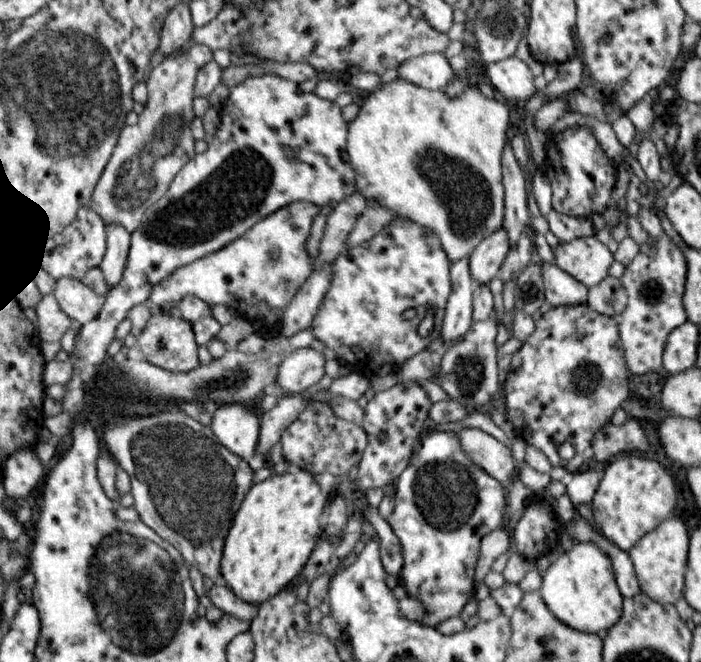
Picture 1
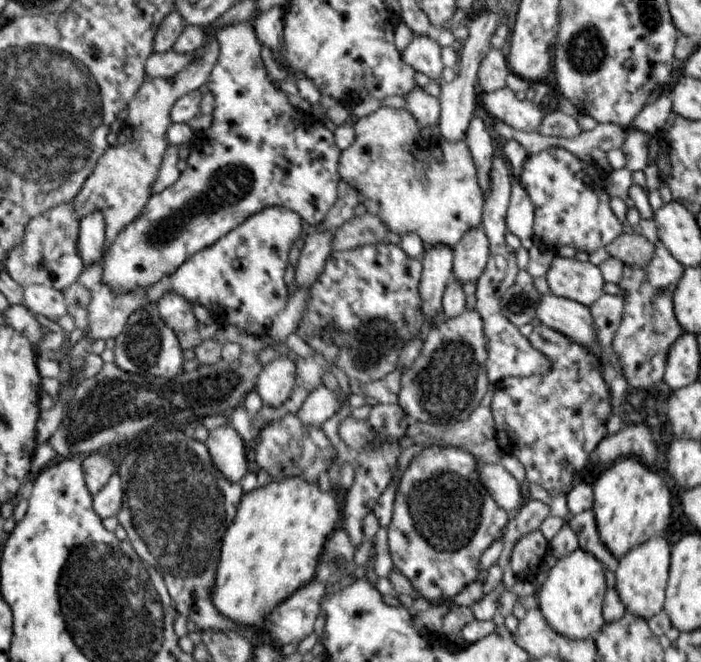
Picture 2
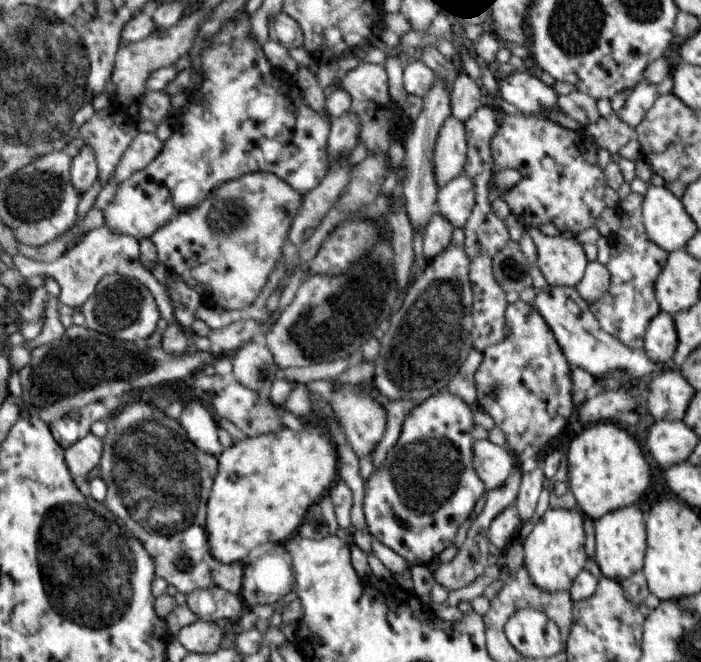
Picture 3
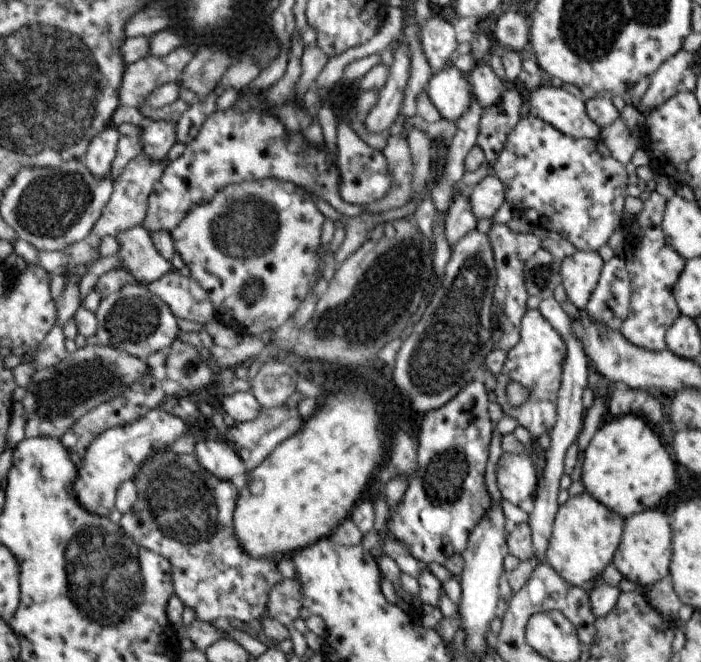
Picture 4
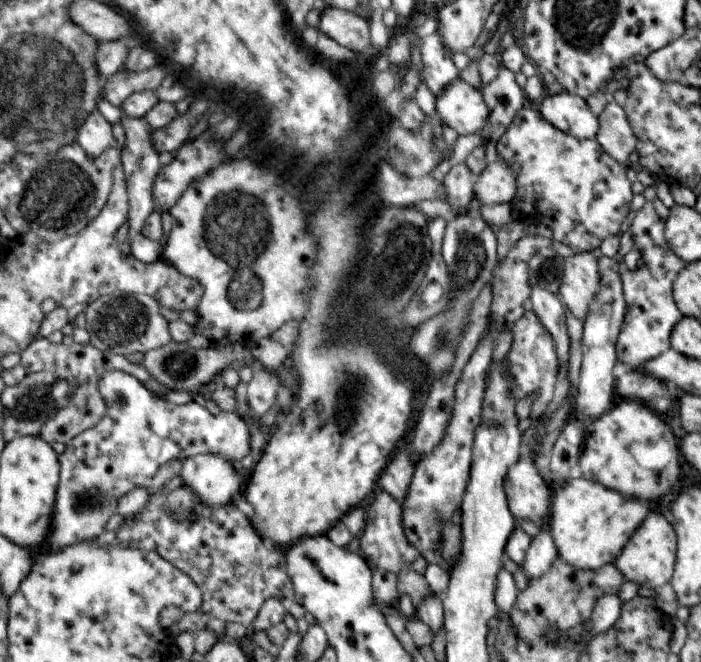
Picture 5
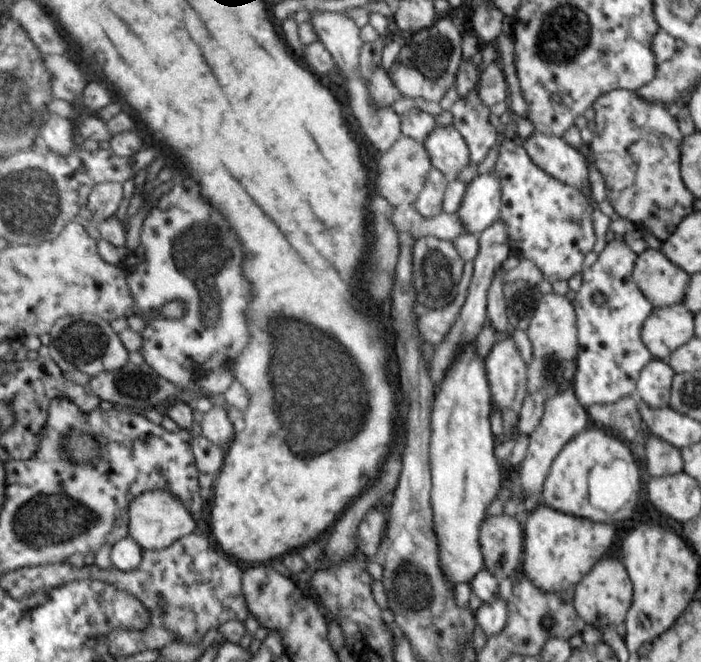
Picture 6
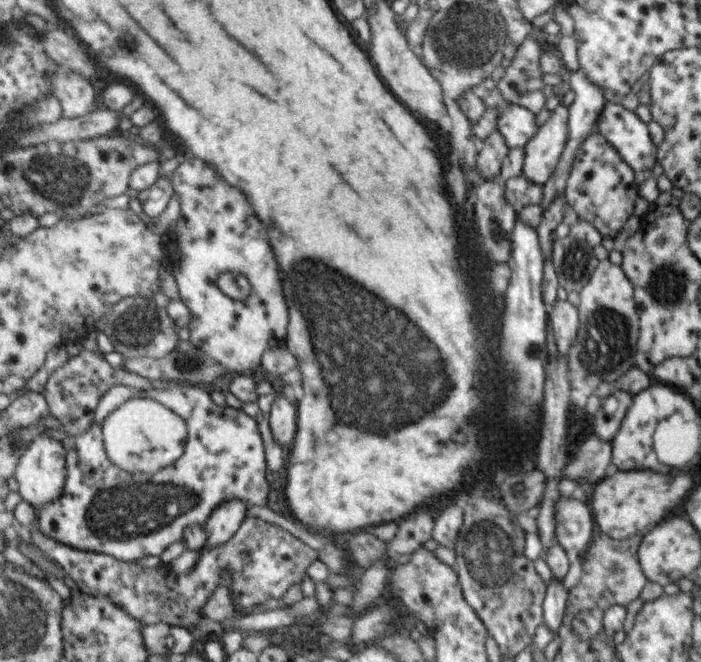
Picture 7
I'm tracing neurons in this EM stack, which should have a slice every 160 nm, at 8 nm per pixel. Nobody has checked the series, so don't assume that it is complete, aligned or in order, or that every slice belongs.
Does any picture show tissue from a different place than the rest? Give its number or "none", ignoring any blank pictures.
none

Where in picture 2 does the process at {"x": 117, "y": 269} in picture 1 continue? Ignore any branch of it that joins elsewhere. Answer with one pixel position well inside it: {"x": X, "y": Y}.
{"x": 94, "y": 235}

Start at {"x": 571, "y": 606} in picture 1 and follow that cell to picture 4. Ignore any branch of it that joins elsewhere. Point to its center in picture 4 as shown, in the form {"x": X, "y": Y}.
{"x": 585, "y": 536}

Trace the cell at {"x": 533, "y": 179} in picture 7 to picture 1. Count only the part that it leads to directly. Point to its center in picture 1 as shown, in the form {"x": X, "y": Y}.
{"x": 486, "y": 261}

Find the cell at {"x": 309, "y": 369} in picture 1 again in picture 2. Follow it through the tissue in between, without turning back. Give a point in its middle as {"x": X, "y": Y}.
{"x": 275, "y": 384}

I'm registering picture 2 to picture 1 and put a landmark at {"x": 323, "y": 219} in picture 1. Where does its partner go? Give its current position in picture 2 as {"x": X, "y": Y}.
{"x": 307, "y": 229}

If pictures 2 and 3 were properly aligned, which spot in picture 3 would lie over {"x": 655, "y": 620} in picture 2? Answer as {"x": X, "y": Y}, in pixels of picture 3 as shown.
{"x": 643, "y": 589}

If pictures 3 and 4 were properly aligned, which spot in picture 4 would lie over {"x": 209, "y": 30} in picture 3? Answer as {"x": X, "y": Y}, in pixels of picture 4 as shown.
{"x": 228, "y": 43}

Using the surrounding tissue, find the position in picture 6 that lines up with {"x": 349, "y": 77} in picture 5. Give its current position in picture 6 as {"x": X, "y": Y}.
{"x": 327, "y": 106}

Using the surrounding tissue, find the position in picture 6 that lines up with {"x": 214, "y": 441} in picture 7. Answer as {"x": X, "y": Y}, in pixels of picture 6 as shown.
{"x": 138, "y": 456}

